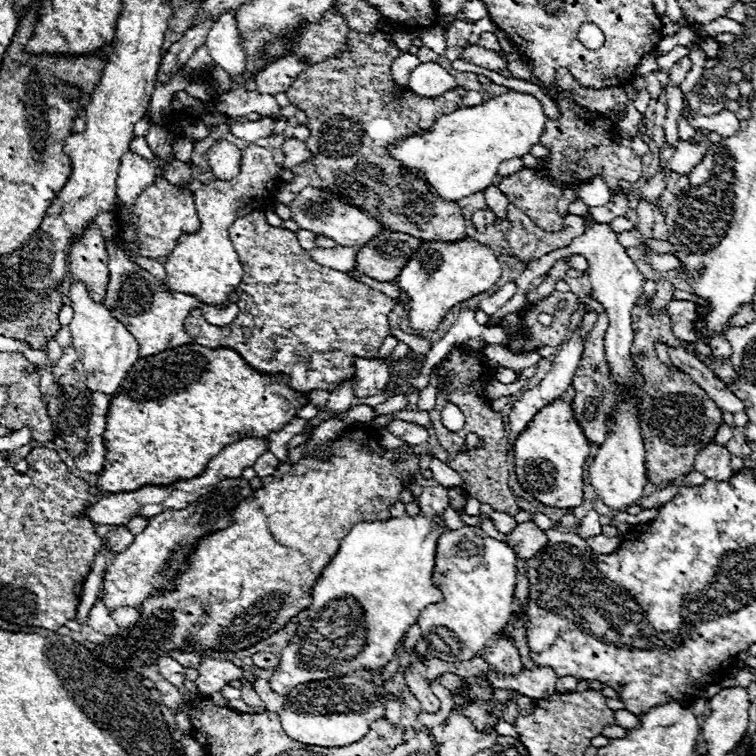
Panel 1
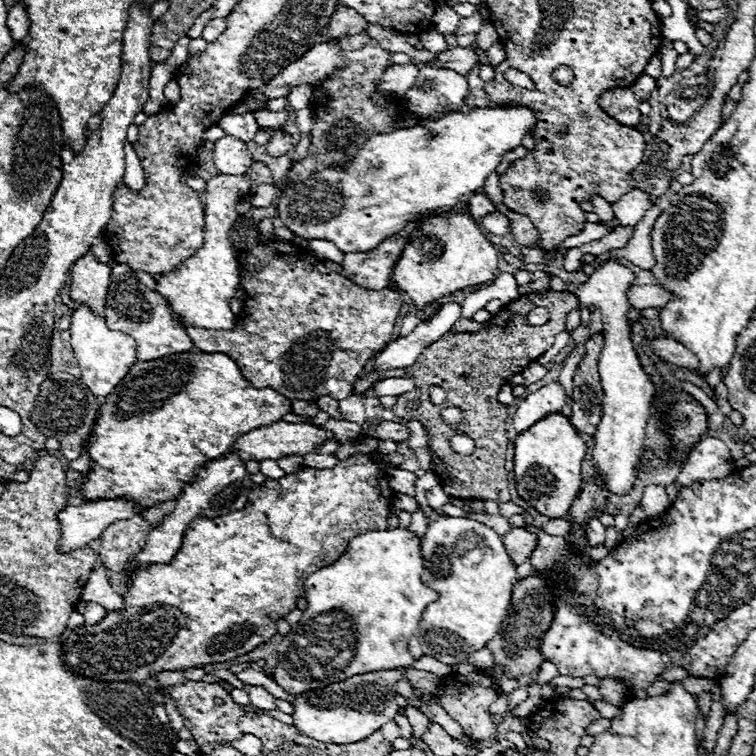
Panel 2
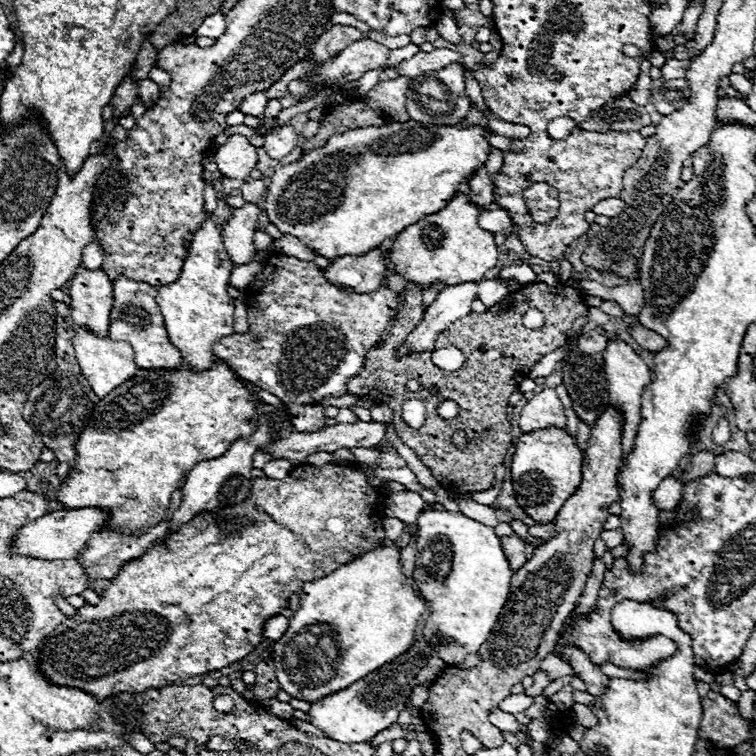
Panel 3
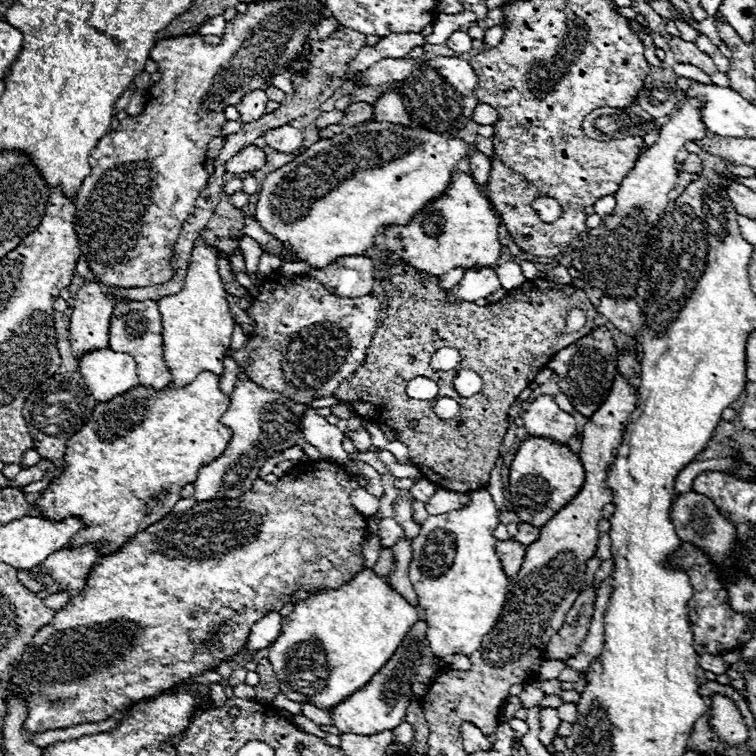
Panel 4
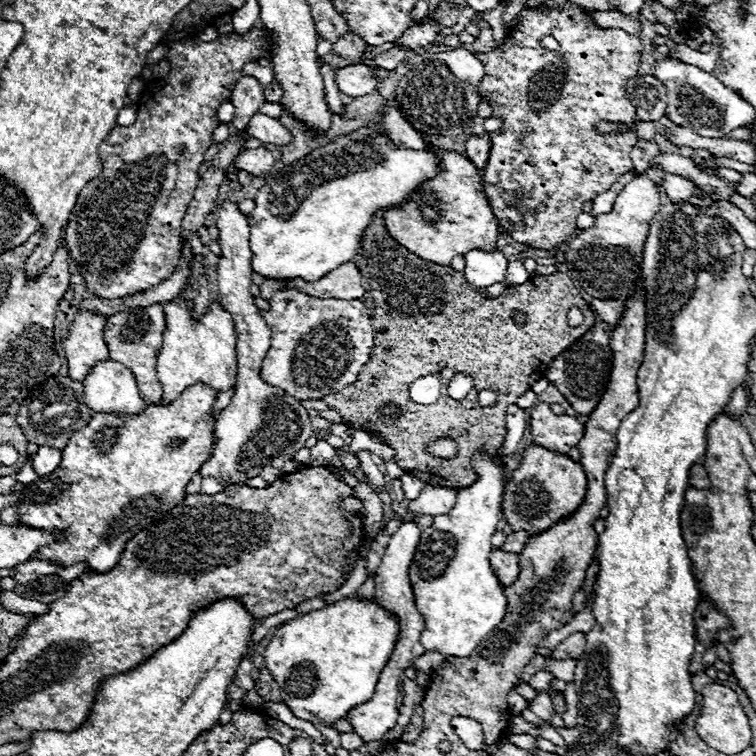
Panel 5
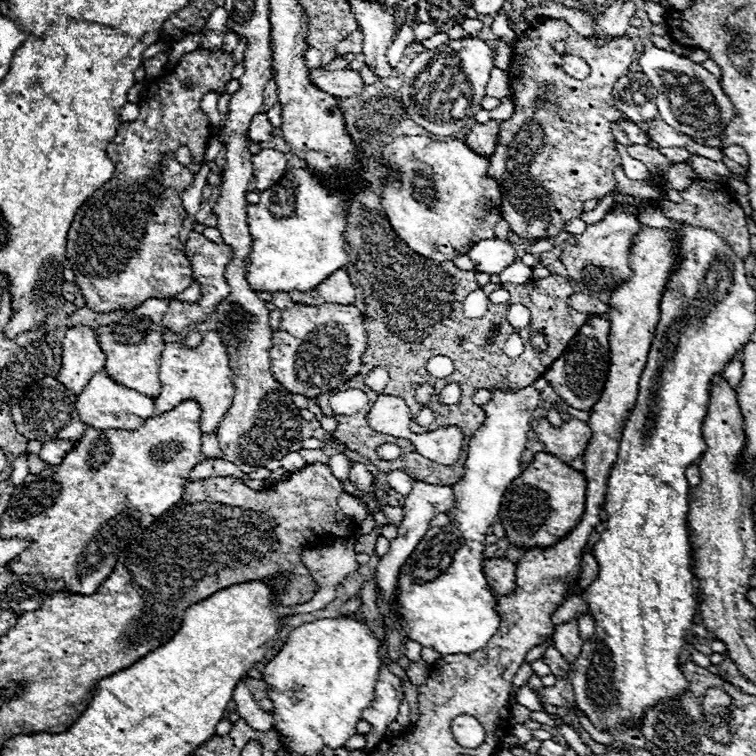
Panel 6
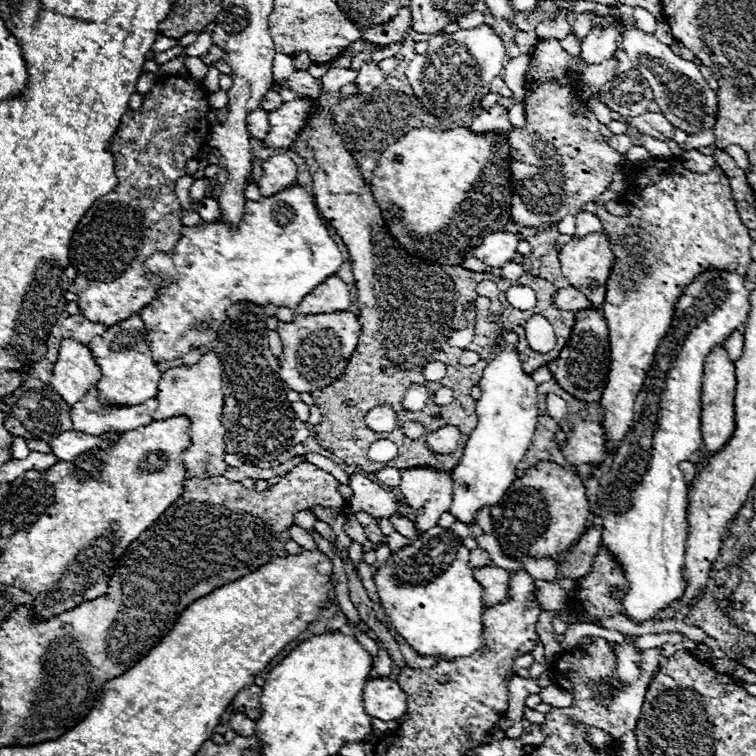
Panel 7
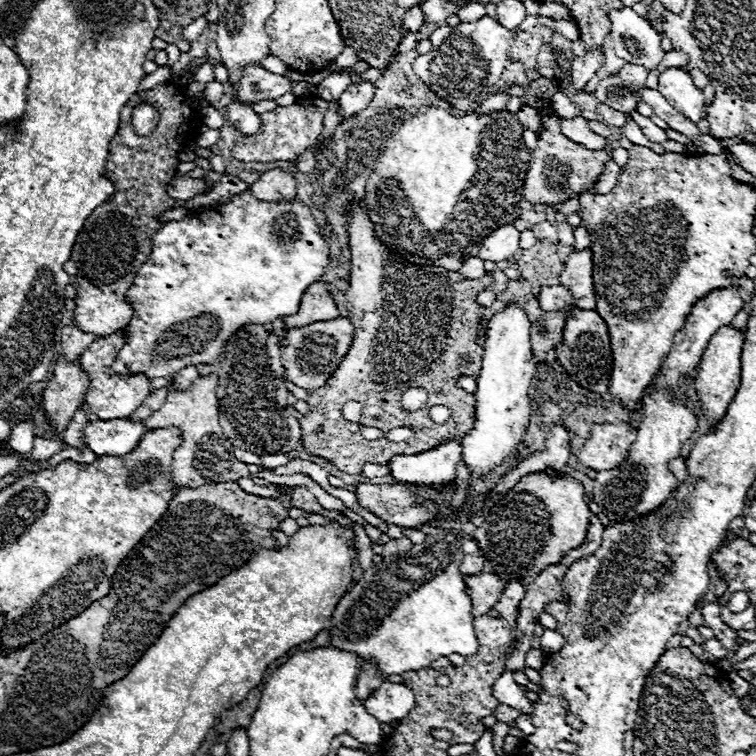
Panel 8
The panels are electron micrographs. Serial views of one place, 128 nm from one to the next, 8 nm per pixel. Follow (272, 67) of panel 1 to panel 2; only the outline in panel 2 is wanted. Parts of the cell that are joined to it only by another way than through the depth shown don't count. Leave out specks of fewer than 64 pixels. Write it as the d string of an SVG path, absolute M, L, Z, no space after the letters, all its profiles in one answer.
M334 42L316 44L314 48L310 48L310 52L306 52L306 56L294 60L294 64L288 64L286 68L282 68L282 72L278 76L274 76L274 80L270 80L270 84L264 84L260 88L260 92L268 100L280 98L280 96L286 98L290 94L290 90L300 84L316 84L316 82L324 80L342 62L344 62L344 56Z

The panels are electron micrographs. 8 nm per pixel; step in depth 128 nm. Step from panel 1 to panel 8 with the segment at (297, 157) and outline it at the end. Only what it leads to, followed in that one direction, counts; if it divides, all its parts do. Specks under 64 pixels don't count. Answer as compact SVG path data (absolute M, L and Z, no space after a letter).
M232 102L228 106L228 120L246 136L252 136L258 132L258 128L262 126L260 116L250 108L250 106L242 106L238 102Z

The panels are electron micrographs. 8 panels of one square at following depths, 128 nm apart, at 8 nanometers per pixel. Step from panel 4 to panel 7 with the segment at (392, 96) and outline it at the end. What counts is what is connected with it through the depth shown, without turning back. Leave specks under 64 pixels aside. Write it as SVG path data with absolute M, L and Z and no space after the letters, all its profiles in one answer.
M462 126L452 130L414 128L382 152L378 166L372 172L370 186L390 232L408 252L416 252L440 264L462 264L464 258L472 254L472 248L490 232L500 232L510 222L512 194L508 160L508 138L502 134L476 136Z

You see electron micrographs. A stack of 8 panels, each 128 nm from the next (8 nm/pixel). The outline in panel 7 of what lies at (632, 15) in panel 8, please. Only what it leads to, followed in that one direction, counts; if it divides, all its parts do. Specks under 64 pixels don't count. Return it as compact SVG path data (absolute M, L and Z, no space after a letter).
M632 24L626 26L620 46L626 52L626 56L634 62L634 68L642 72L646 82L650 82L650 88L656 96L656 104L662 108L660 112L670 120L672 126L684 130L686 134L698 134L702 130L714 128L718 112L718 96L708 86L708 82L704 80L694 62L680 58L670 50L670 46L658 42L654 36L642 34Z

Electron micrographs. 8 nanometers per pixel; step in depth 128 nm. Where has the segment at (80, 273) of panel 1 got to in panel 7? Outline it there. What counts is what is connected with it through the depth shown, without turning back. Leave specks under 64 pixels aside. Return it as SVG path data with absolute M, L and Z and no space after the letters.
M64 338L60 354L50 378L56 392L68 402L76 404L100 378L100 366L96 364L92 350L76 340Z

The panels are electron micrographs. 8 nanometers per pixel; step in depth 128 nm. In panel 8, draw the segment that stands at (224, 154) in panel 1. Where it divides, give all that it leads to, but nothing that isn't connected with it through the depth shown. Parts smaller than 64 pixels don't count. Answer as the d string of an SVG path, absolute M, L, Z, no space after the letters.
M274 168L264 172L258 182L250 186L250 192L264 202L296 198L296 178L282 168Z

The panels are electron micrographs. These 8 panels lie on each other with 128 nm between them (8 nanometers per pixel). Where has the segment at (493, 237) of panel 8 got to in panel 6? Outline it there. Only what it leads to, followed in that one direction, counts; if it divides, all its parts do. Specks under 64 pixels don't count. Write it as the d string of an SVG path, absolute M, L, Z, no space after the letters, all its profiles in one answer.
M500 238L480 240L478 244L474 244L474 248L470 248L470 252L466 256L474 262L478 274L480 272L500 274L506 266L510 266L516 260L512 244L506 240L500 240Z

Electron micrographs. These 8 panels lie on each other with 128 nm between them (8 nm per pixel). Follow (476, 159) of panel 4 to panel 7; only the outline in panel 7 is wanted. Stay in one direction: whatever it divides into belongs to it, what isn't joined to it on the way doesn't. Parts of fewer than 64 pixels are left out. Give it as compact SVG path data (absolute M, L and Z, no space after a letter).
M492 106L488 110L482 110L470 124L472 132L490 132L490 134L506 134L510 132L510 120L508 112L502 106Z

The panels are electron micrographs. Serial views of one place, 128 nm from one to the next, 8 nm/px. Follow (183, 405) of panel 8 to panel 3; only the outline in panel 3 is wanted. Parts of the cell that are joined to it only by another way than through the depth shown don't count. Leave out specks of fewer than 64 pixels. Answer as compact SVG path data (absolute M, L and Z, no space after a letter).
M222 180L214 182L218 208L208 214L208 220L202 228L194 234L190 252L184 260L182 274L176 282L168 286L160 286L156 294L156 302L164 316L166 332L170 334L172 344L184 354L184 364L192 366L194 370L206 370L214 364L216 356L212 354L212 344L234 332L234 298L228 294L228 282L234 264L226 254L222 242L222 228L226 226L228 218L232 216L234 208L226 202L226 192Z

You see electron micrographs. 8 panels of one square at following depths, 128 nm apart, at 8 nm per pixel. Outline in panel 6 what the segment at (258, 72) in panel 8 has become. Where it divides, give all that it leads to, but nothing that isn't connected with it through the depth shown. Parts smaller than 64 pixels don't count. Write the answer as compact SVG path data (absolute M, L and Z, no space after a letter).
M310 70L310 78L312 82L332 94L332 96L338 96L338 98L354 98L358 94L362 94L362 90L366 88L362 76L354 70Z

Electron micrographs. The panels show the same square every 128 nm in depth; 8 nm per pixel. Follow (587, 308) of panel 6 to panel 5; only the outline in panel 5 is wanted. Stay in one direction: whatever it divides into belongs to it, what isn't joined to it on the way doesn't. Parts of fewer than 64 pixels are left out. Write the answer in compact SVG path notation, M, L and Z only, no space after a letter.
M594 298L590 302L590 310L594 310L602 322L616 326L618 320L622 318L622 312L624 312L624 300L598 300L598 298Z

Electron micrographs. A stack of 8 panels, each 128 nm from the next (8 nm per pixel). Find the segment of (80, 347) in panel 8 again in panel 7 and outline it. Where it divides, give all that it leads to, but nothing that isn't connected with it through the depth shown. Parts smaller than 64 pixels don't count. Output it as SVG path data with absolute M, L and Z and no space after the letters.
M82 314L68 316L62 322L62 338L74 338L74 340L78 340L82 344L88 344L94 336L98 336L102 332L106 332L106 324L90 322Z

